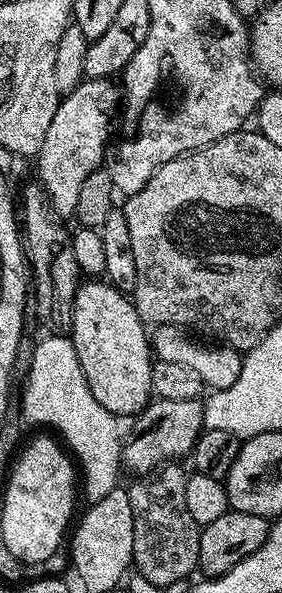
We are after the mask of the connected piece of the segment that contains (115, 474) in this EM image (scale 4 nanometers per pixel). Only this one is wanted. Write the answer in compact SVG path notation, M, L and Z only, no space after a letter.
M47 334L44 337L31 352L31 369L23 388L23 416L31 424L48 424L60 432L62 443L73 453L81 469L82 495L84 492L87 500L94 502L104 498L120 483L120 421L93 398L93 390L89 390L89 382L85 382L70 335Z

